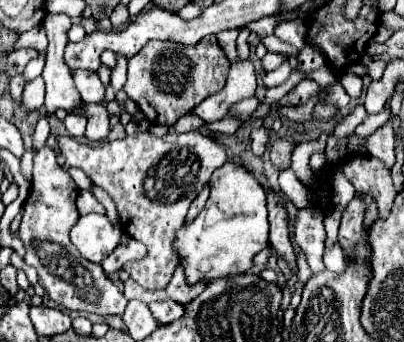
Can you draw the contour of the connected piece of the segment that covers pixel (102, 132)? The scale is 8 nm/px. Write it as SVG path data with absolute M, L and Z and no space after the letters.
M80 101L72 111L80 111L88 119L88 127L86 127L84 137L88 137L90 141L102 141L102 139L108 137L108 131L110 131L108 119L110 119L110 115L108 115L104 105Z

